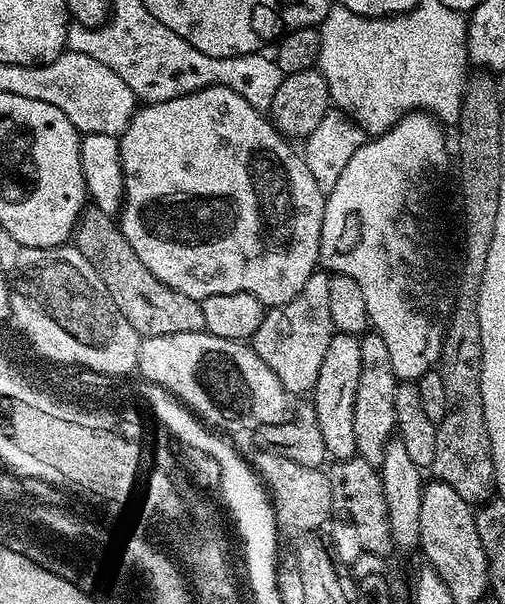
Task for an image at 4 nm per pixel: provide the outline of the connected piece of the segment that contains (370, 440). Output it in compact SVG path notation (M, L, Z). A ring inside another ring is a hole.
M374 331L359 337L361 343L361 379L357 379L357 403L353 403L353 439L358 456L364 457L370 465L379 466L383 459L385 443L396 432L393 395L397 395L400 382L393 371L393 359L385 339Z

